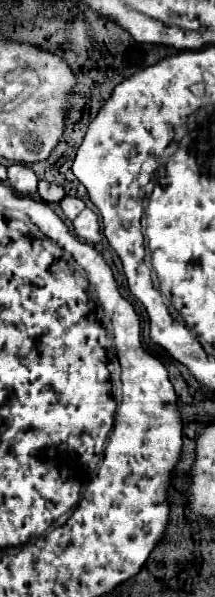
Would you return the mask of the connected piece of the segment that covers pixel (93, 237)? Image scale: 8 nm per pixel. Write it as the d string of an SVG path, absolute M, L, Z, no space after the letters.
M85 209L75 221L73 221L73 229L75 235L91 245L101 241L101 227L99 227L99 219L91 209Z

